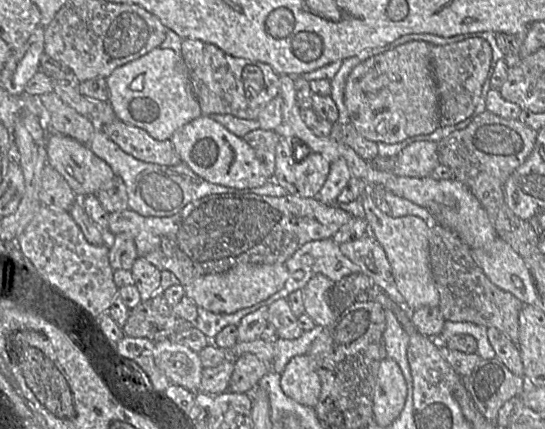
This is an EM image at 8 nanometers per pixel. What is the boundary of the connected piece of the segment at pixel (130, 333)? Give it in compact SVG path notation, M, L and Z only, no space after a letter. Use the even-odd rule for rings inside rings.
M162 293L154 294L130 309L122 329L125 336L156 342L191 327L194 327L193 323L175 314Z

